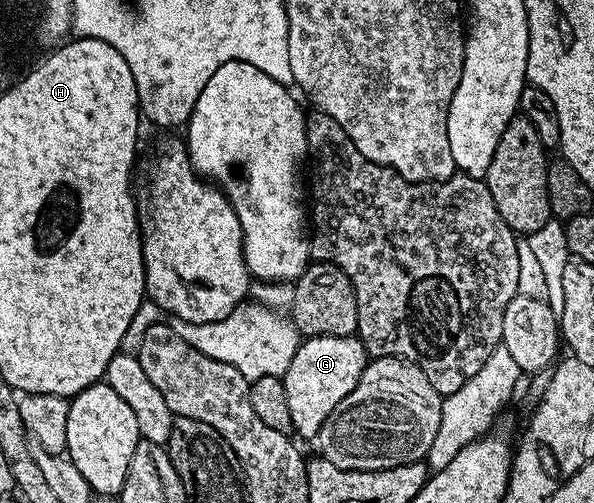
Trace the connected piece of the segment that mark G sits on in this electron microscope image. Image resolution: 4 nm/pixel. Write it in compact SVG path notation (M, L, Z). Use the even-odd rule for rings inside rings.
M356 335L351 337L309 337L301 340L298 351L294 355L294 359L290 359L290 367L284 372L282 378L286 391L286 404L290 407L290 419L297 438L315 438L322 423L326 423L326 419L334 411L334 407L338 407L338 403L342 403L342 399L346 399L346 395L350 395L350 391L354 391L369 360L368 352L364 350L363 343Z

